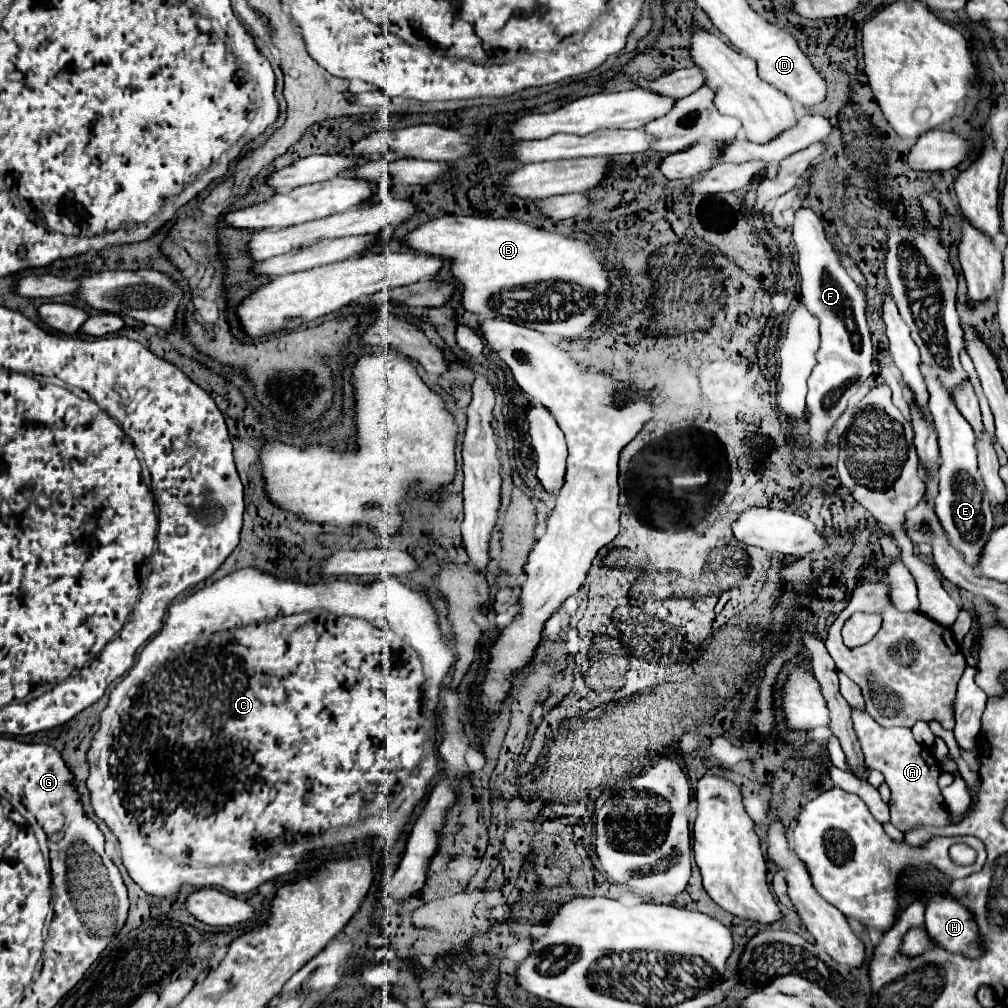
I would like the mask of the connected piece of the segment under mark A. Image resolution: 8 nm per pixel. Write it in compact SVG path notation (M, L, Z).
M851 708L851 718L867 766L879 770L885 776L887 786L891 788L891 800L889 800L891 822L901 832L909 830L917 822L925 822L933 826L951 824L953 818L947 812L943 796L939 794L939 786L937 786L937 778L941 774L939 762L929 750L925 750L919 742L915 742L911 730L903 726L883 728L877 722L873 722L865 710L857 710L857 708Z

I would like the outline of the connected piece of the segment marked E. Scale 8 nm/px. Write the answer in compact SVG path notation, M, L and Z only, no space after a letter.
M919 364L925 384L929 390L929 402L927 410L931 412L937 436L939 436L939 448L941 448L941 466L939 466L939 492L935 496L935 512L939 514L939 520L943 522L943 528L947 530L947 536L951 538L951 544L963 552L967 562L975 566L979 558L979 550L983 550L989 534L993 532L993 512L989 506L989 498L985 494L985 486L981 480L981 474L977 470L977 458L975 458L975 432L971 424L959 414L955 408L955 402L947 388L935 378L931 366Z

